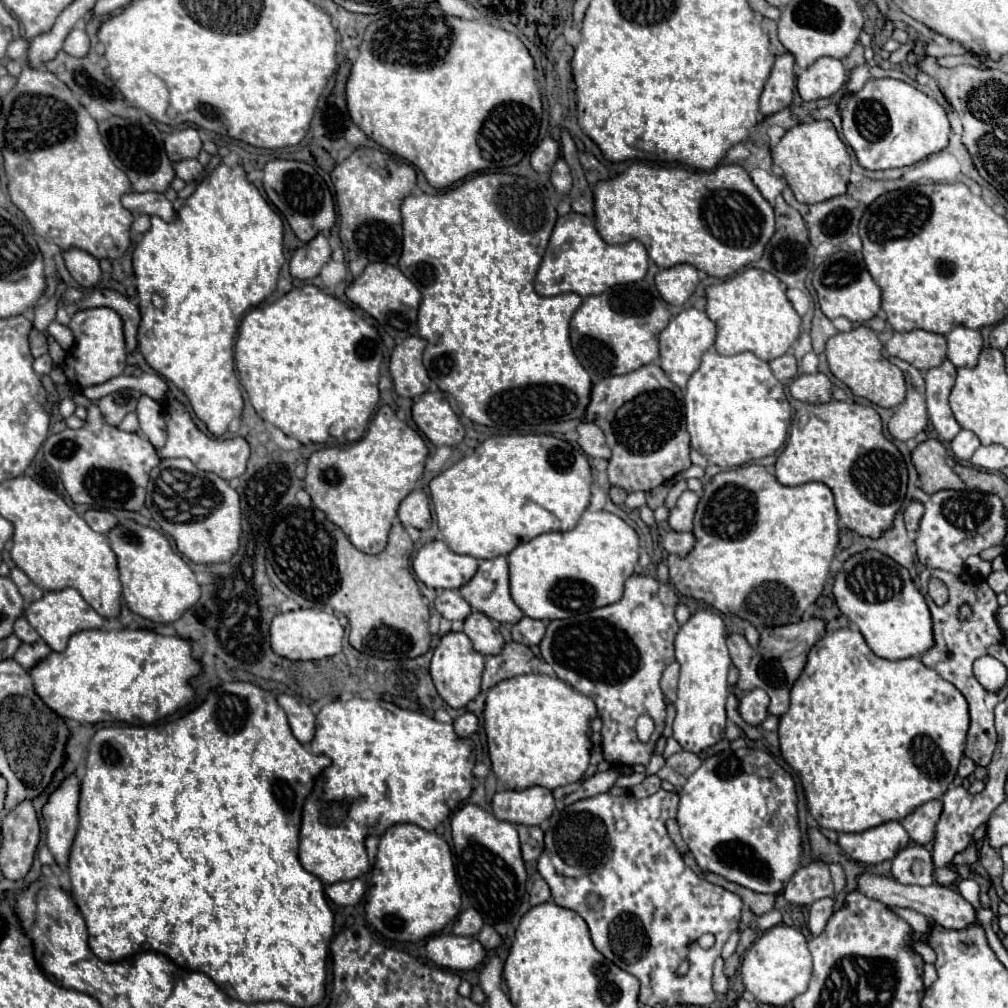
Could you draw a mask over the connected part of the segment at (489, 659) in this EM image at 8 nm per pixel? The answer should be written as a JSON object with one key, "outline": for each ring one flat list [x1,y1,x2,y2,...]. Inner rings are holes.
{"outline":[[510,642,496,656,486,656,486,670,482,676,482,690,490,690,502,680,520,676,520,674,536,674,540,666,540,658,532,654,532,650,524,644]]}

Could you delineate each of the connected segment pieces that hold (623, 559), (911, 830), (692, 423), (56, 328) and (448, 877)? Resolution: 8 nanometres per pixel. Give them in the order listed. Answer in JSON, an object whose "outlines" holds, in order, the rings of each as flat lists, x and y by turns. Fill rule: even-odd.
{"outlines":[[[586,510,574,530,548,532,508,554,510,594,516,606,538,620,562,620,620,600,624,582,638,564,638,534,612,512]],[[930,800,926,804,922,804,920,808,916,808,912,814,908,814,902,824,908,832,908,836,916,842,916,844,928,844,934,838,934,828,936,822,940,818,942,812,942,802,940,800]],[[708,350,702,356,700,368,690,376,686,394,686,422,692,438,692,448,698,450,710,464,720,468,732,468,774,454,788,436,788,426,792,418,790,402,786,400,784,386,774,378,768,362,756,358,752,352,742,352,736,356,722,356,716,350]],[[52,322,50,328,48,328,48,332,56,338,56,342,58,342,64,350,70,350,72,346,75,346,76,341,74,334,72,334,72,330,70,330,68,326,62,326,62,324,58,324,58,322]],[[416,824,388,828,380,838,364,900,366,920,392,942,420,942,442,932,460,914,460,888,448,842]]]}

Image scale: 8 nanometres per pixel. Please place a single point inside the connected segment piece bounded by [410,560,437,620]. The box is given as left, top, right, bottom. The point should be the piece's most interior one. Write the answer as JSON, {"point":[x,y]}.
{"point":[429,594]}

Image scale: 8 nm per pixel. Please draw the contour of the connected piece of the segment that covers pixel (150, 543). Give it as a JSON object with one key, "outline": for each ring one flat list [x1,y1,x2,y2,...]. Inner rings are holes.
{"outline":[[128,520,112,528,108,540,118,556,122,594,132,612,152,622,176,622,192,604,196,604,196,600,200,600,196,574,180,554,174,554,164,534]]}

